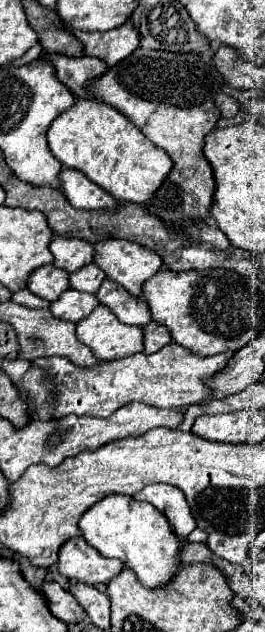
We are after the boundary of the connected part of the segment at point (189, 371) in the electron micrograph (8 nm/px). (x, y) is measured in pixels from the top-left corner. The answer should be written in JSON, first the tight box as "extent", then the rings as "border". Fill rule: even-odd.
{"extent":[22,342,234,420],"border":[[[176,342],[166,344],[156,354],[136,354],[124,360],[100,362],[98,366],[80,368],[68,358],[36,358],[30,370],[24,374],[22,388],[34,398],[36,418],[52,420],[66,418],[68,414],[76,416],[94,416],[108,418],[112,412],[130,402],[144,402],[156,408],[186,408],[190,404],[202,404],[212,398],[214,390],[208,388],[208,380],[214,374],[224,370],[234,352],[224,352],[216,356],[196,356],[190,350],[182,348]],[[44,370],[48,384],[44,384]]]}

